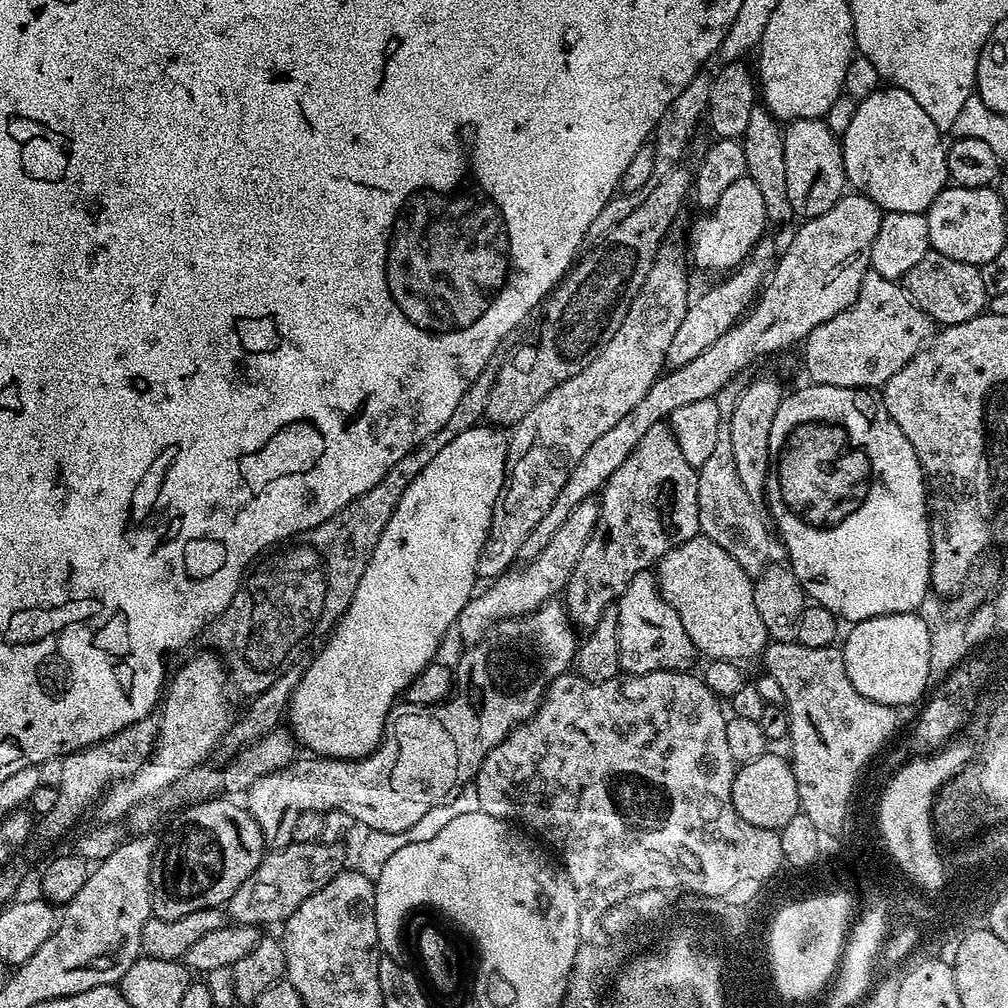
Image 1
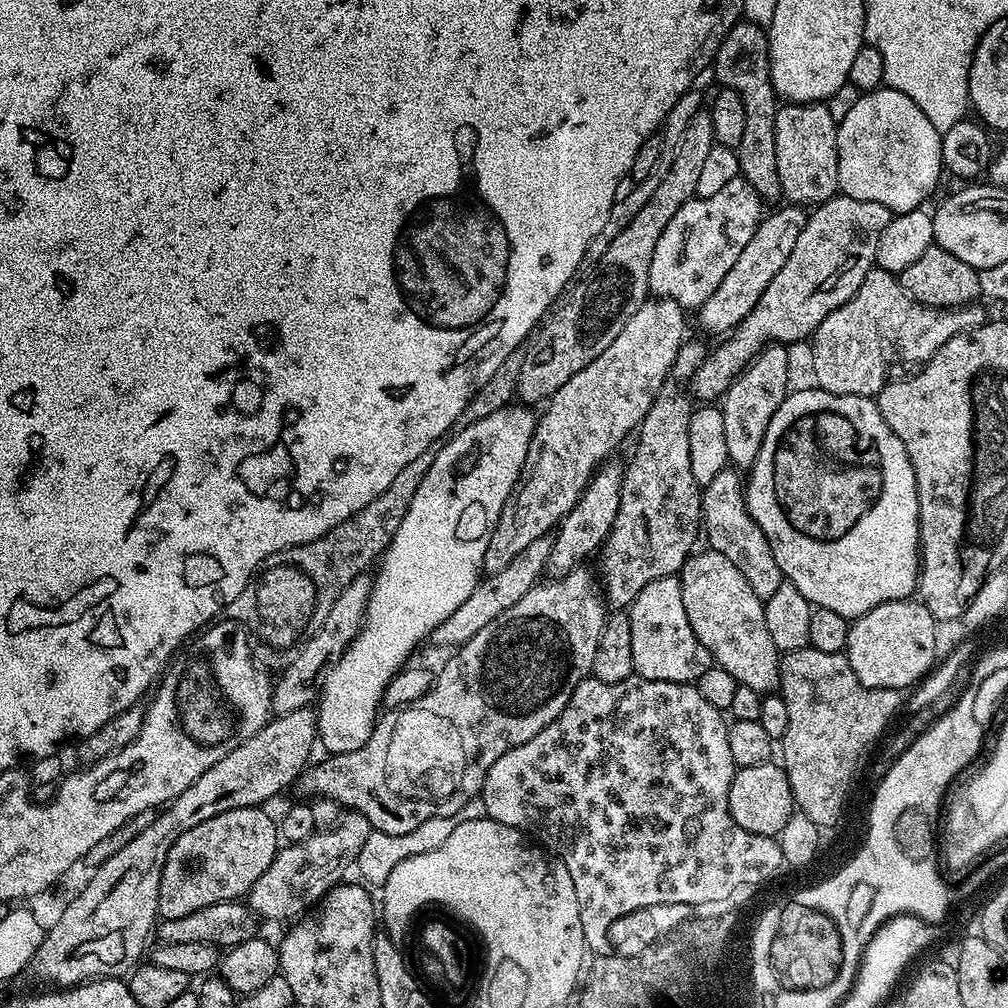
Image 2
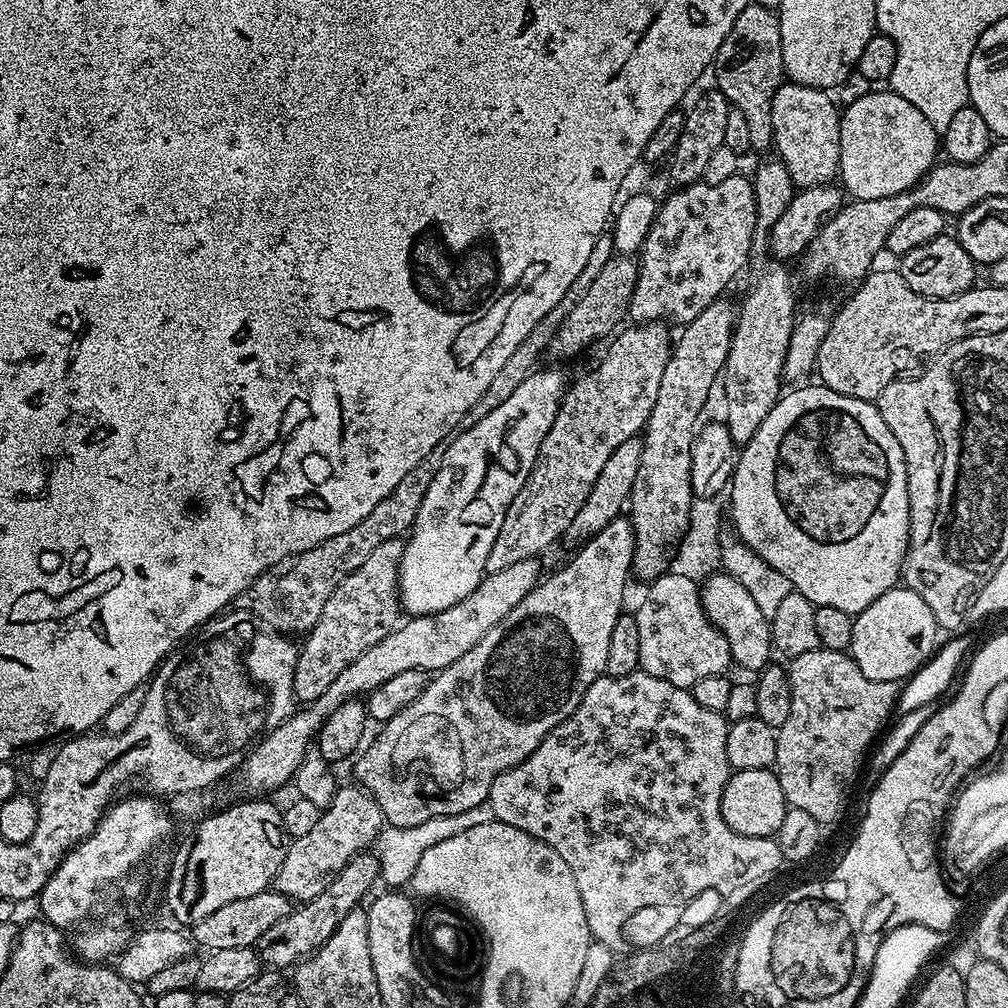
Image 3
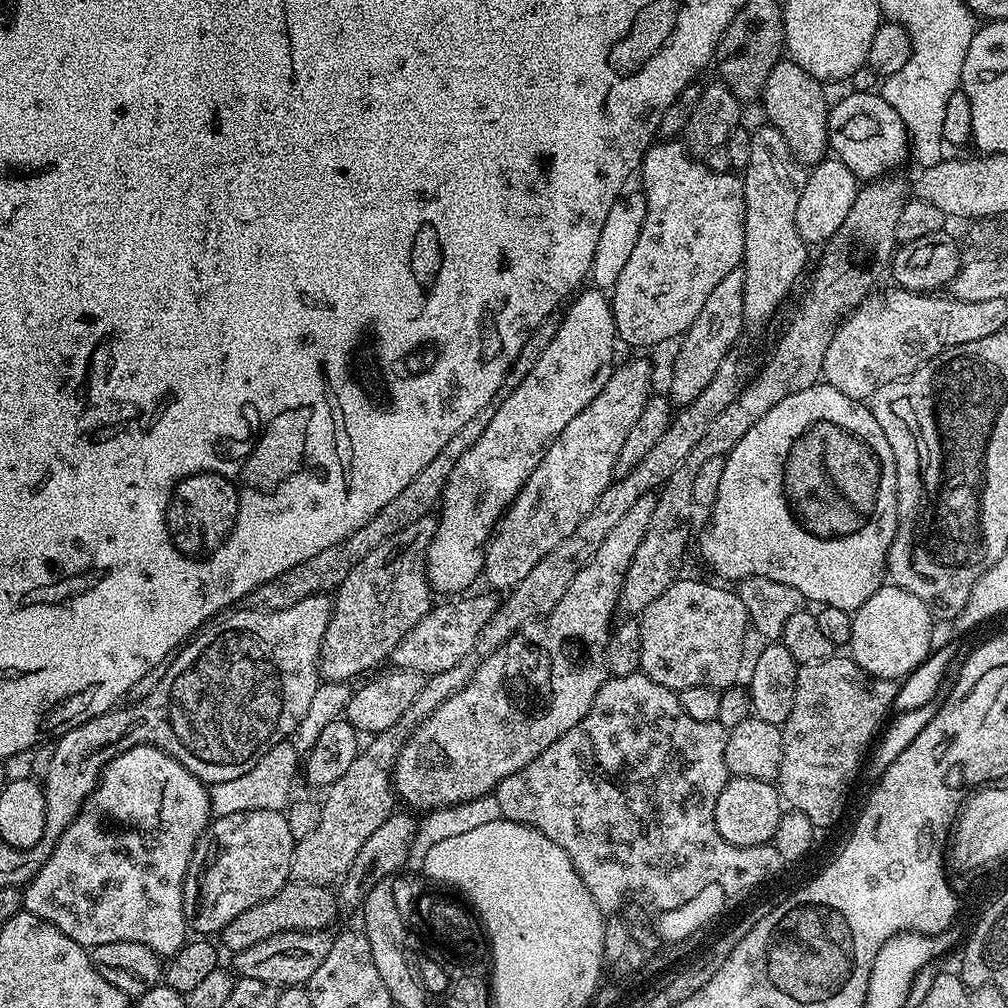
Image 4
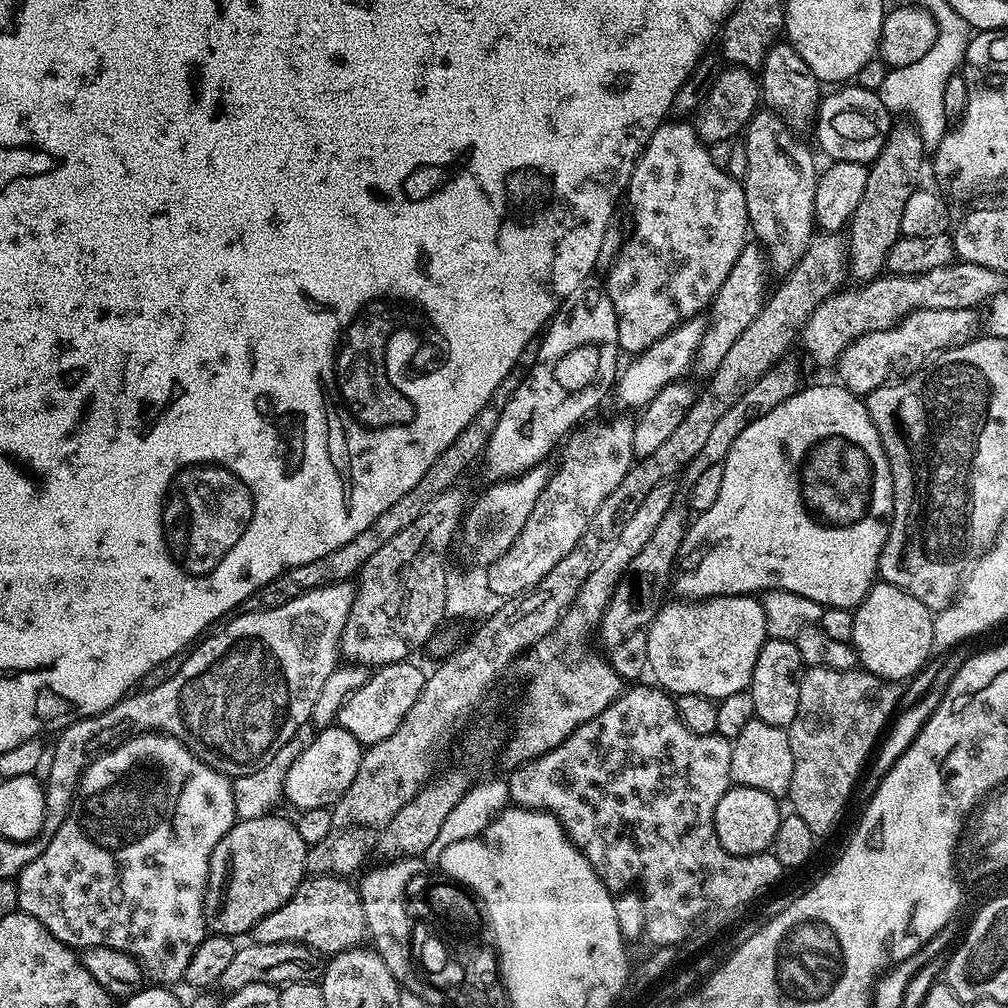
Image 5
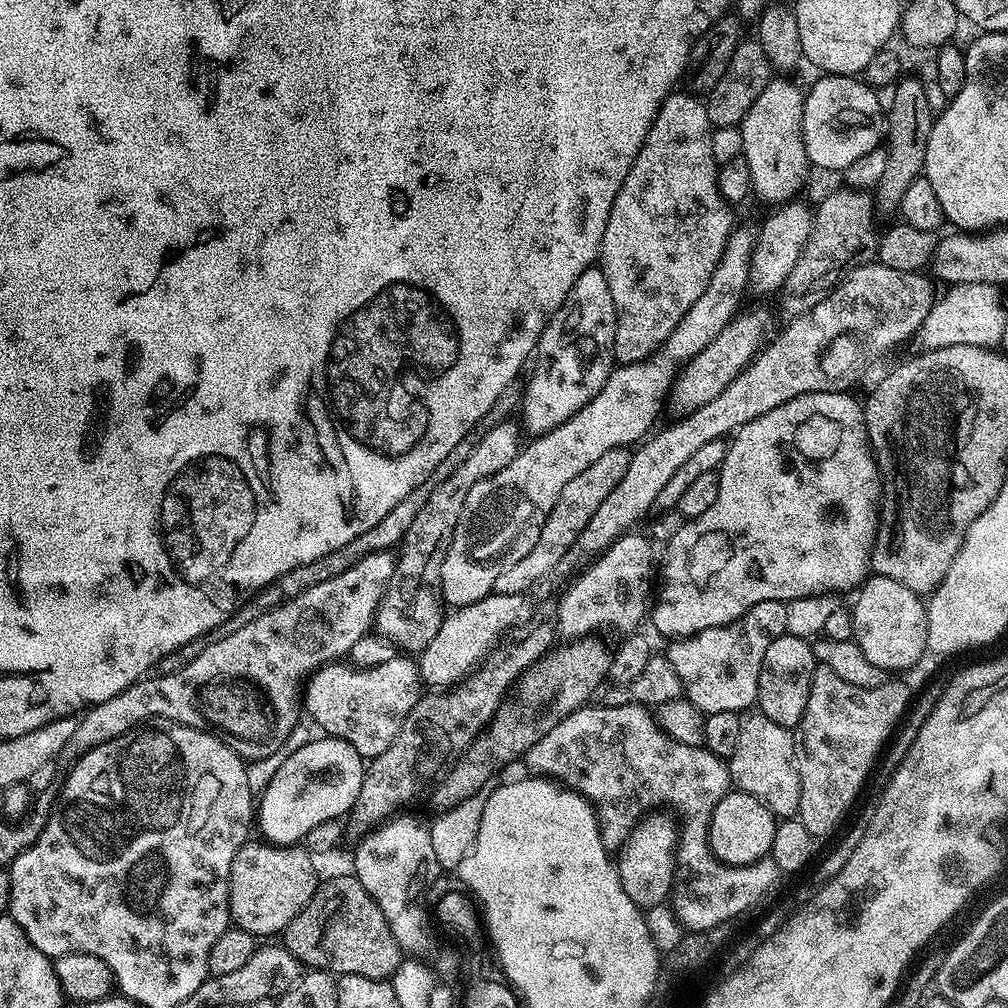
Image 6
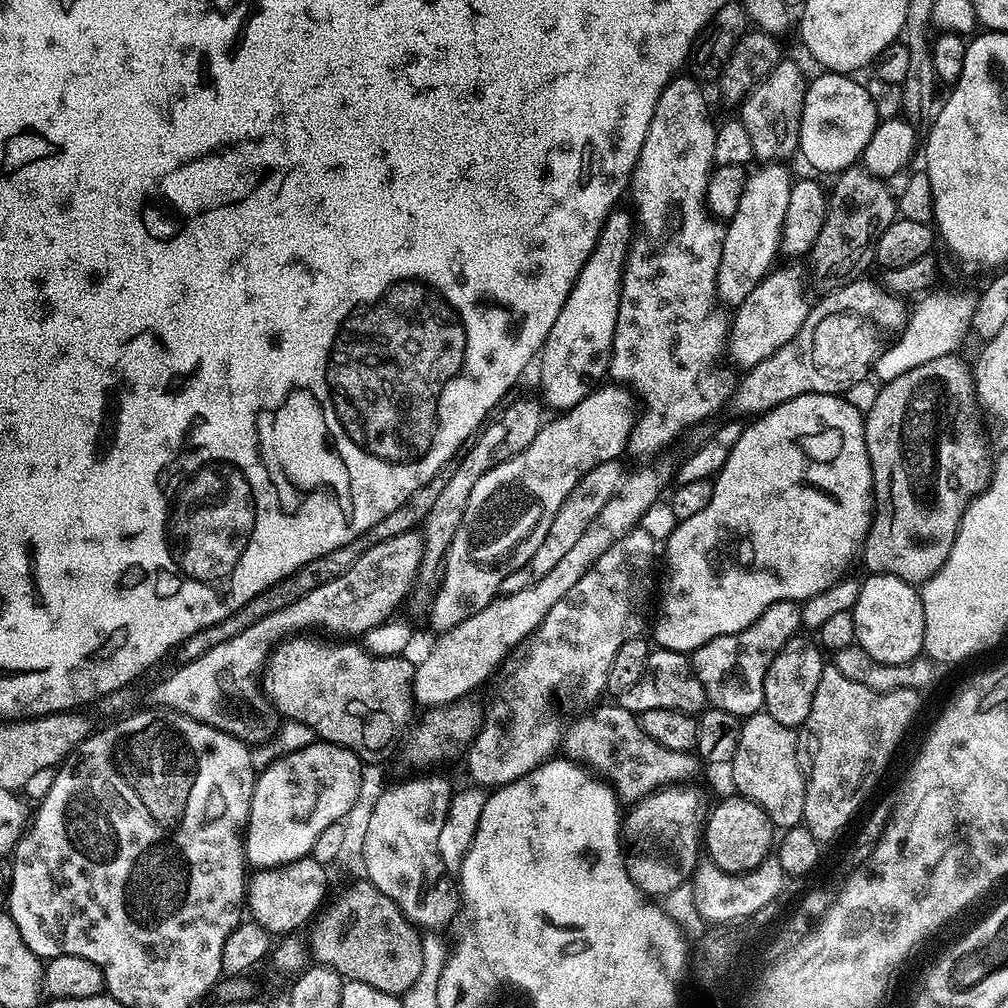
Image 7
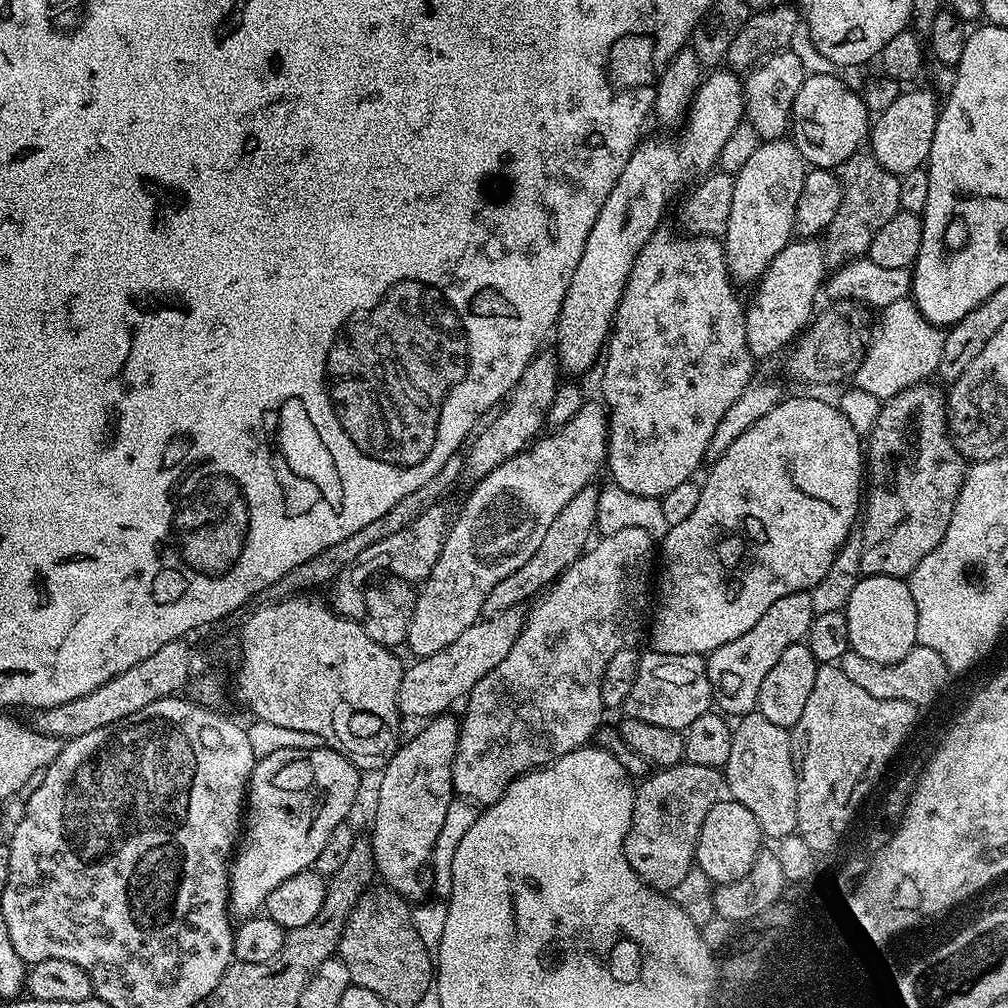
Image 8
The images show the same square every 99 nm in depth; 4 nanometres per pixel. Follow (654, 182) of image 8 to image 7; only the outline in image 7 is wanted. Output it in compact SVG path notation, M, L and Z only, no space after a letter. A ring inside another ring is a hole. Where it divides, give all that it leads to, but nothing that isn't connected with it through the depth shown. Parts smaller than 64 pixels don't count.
M614 210L608 215L586 266L582 266L538 353L540 388L544 391L542 400L549 409L572 408L594 391L603 381L600 379L605 379L608 360L612 356L614 326L618 322L620 277L630 242L630 218L620 211Z

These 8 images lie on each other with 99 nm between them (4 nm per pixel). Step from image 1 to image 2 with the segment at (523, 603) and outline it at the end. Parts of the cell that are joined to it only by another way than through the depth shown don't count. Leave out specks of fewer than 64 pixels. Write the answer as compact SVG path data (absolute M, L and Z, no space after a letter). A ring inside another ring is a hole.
M603 463L595 472L578 502L564 515L555 529L553 548L549 552L546 572L549 577L559 578L570 574L577 566L585 563L591 552L599 553L605 540L608 539L614 518L618 516L618 502L624 481L625 465Z

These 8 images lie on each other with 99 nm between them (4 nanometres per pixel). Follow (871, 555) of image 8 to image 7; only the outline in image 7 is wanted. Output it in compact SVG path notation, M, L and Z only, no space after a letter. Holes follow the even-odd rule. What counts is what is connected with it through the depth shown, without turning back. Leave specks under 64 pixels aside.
M959 355L942 356L934 358L930 362L922 362L922 366L914 366L914 370L906 370L906 374L898 374L898 378L887 381L880 388L878 398L874 398L874 406L864 416L864 437L866 438L866 450L872 467L872 491L874 493L874 511L872 513L872 525L868 531L868 537L864 540L862 549L862 561L872 574L885 576L897 576L913 586L923 585L946 562L946 558L957 547L956 535L958 526L964 517L964 511L968 504L987 490L988 482L992 476L993 457L988 457L988 440L984 437L984 428L980 425L981 409L976 399L976 382L974 372L959 360Z

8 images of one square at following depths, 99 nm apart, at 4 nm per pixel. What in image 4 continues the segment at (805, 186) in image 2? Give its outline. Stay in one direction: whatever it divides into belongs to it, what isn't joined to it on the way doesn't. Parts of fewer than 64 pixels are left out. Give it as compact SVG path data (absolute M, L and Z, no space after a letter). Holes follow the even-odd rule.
M782 58L770 70L770 78L766 78L762 105L768 111L767 123L777 128L786 138L786 146L805 166L815 166L825 159L829 151L828 115L830 101L824 97L825 85L816 80L802 66L793 60Z

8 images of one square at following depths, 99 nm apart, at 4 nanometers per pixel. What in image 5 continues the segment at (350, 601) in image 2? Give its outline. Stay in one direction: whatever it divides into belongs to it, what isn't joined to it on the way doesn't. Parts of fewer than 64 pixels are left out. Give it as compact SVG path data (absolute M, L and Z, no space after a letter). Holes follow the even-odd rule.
M453 486L442 490L442 494L438 494L426 506L426 510L422 514L418 514L418 518L414 518L414 522L410 522L410 526L406 526L406 530L401 530L399 534L394 534L394 538L390 538L390 542L386 542L386 546L382 546L382 550L378 550L378 554L374 554L374 558L370 558L370 562L366 562L366 566L358 573L358 581L360 584L355 587L356 598L350 608L350 614L346 620L346 626L343 630L343 636L340 639L340 650L343 659L348 662L362 663L367 666L383 666L386 664L399 664L407 661L408 656L415 648L420 648L432 635L436 632L436 627L446 620L444 607L446 606L446 578L449 569L444 566L444 559L448 556L448 551L452 548L452 540L457 539L458 533L462 527L464 513L466 511L466 499L464 500L464 492L460 486Z

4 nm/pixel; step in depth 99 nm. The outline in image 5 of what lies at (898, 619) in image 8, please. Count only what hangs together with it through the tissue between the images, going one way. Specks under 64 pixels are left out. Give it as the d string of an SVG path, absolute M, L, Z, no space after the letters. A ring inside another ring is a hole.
M873 583L861 604L854 609L854 634L851 645L863 671L881 676L883 680L907 681L924 667L933 655L933 609L922 606L918 598L906 594L893 584Z

